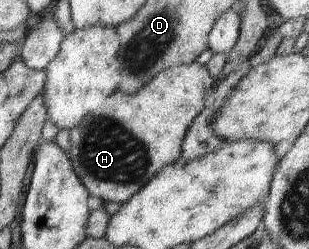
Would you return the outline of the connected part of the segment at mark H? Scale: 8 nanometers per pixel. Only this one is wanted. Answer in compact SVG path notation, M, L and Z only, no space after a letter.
M200 63L172 66L160 71L150 83L140 87L134 95L124 95L122 91L114 91L98 110L86 115L86 119L82 119L78 127L70 129L72 145L67 157L88 194L98 197L104 203L124 204L144 185L150 183L150 179L158 171L180 161L186 133L194 119L205 109L205 96L216 82L206 67Z

